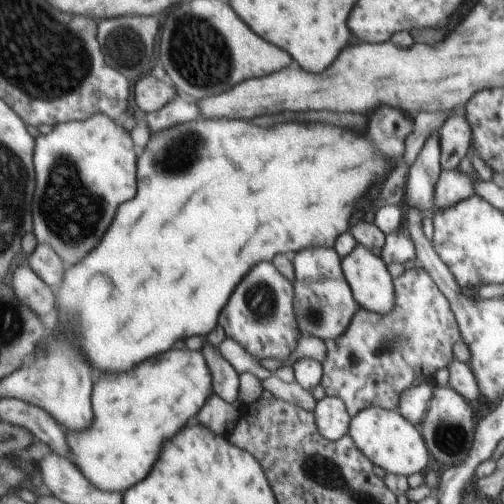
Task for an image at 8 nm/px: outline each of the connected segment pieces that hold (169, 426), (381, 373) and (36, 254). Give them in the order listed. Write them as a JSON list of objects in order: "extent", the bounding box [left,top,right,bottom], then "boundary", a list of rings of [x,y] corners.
[{"extent":[67,350,214,493],"boundary":[[[169,350],[155,360],[145,362],[139,370],[131,374],[99,374],[99,380],[93,390],[93,408],[95,408],[95,424],[89,430],[69,430],[67,442],[71,446],[71,458],[92,482],[95,488],[112,493],[124,493],[132,486],[143,482],[153,464],[159,458],[161,446],[167,438],[175,436],[185,424],[197,420],[198,414],[208,400],[213,398],[214,386],[211,386],[211,370],[201,352],[193,350]]]},{"extent":[322,265,459,416],"boundary":[[[417,265],[395,276],[394,290],[397,298],[393,312],[380,315],[358,307],[346,332],[335,340],[325,340],[328,353],[322,362],[322,388],[325,396],[342,398],[351,416],[369,407],[395,410],[400,395],[404,392],[401,388],[391,388],[393,374],[403,372],[403,364],[393,364],[389,360],[391,354],[397,352],[397,342],[409,342],[415,334],[433,332],[433,346],[441,348],[443,364],[447,364],[447,360],[451,358],[449,348],[459,338],[449,300],[424,267]]]},{"extent":[27,243,63,286],"boundary":[[[47,243],[37,244],[34,251],[28,256],[27,264],[43,279],[49,286],[61,286],[63,284],[63,262],[59,254]]]}]

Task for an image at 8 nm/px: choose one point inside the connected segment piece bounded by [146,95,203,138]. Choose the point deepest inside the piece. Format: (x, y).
(178, 111)

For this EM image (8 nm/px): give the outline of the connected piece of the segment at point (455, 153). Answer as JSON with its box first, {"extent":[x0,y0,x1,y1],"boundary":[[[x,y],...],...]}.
{"extent":[439,114,473,170],"boundary":[[[455,114],[439,128],[439,162],[441,170],[455,169],[459,160],[467,156],[469,142],[472,142],[473,131],[469,130],[463,114]]]}

